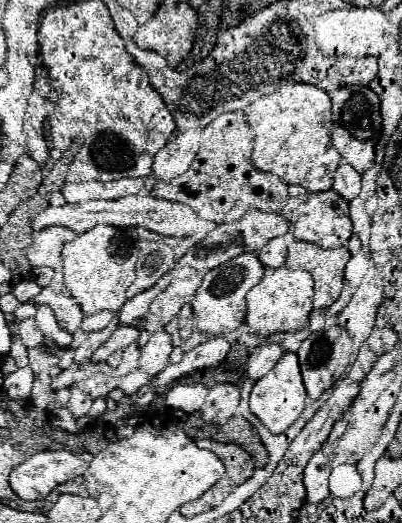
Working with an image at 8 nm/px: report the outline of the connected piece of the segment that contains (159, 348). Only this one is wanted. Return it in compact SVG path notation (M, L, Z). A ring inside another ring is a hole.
M165 330L155 332L139 352L139 366L149 376L157 376L167 366L169 354L171 354L171 336Z

